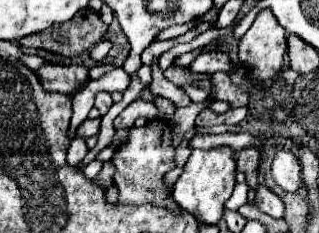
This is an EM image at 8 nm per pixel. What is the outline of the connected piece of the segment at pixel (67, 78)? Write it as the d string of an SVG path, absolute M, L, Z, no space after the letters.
M46 64L46 66L40 66L36 74L46 92L60 92L60 94L68 94L88 80L88 68L78 64L74 66Z

